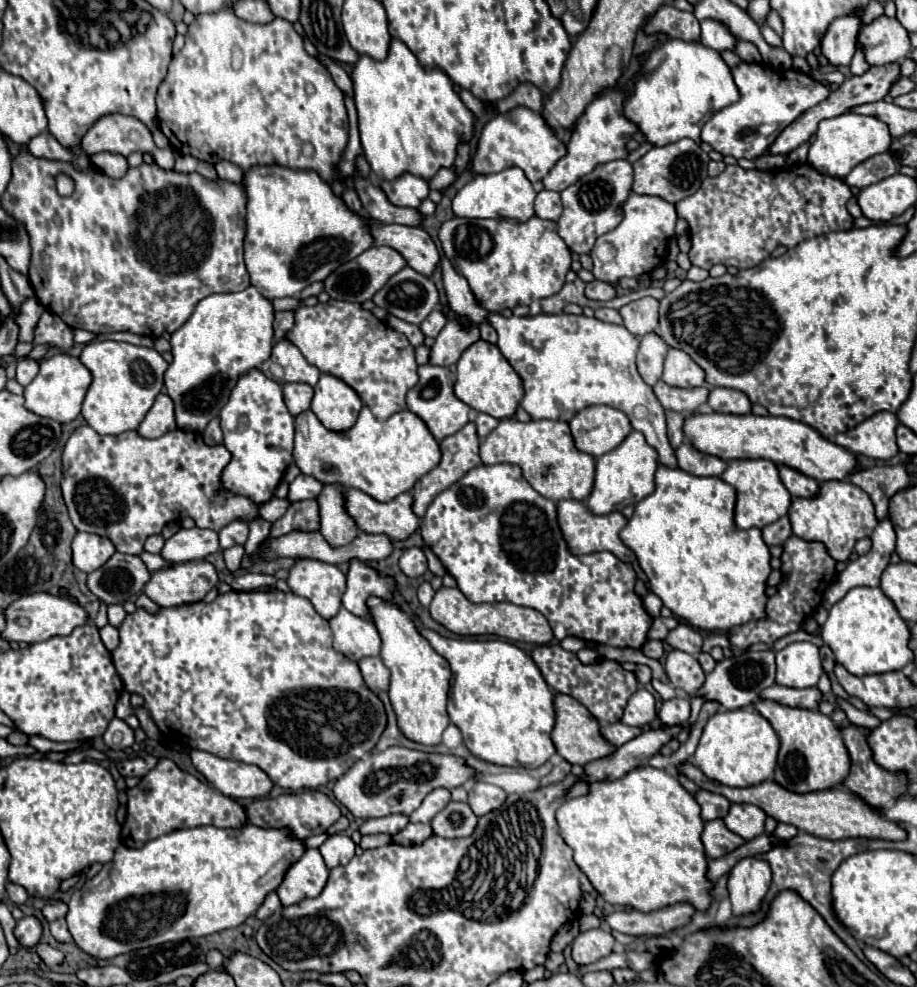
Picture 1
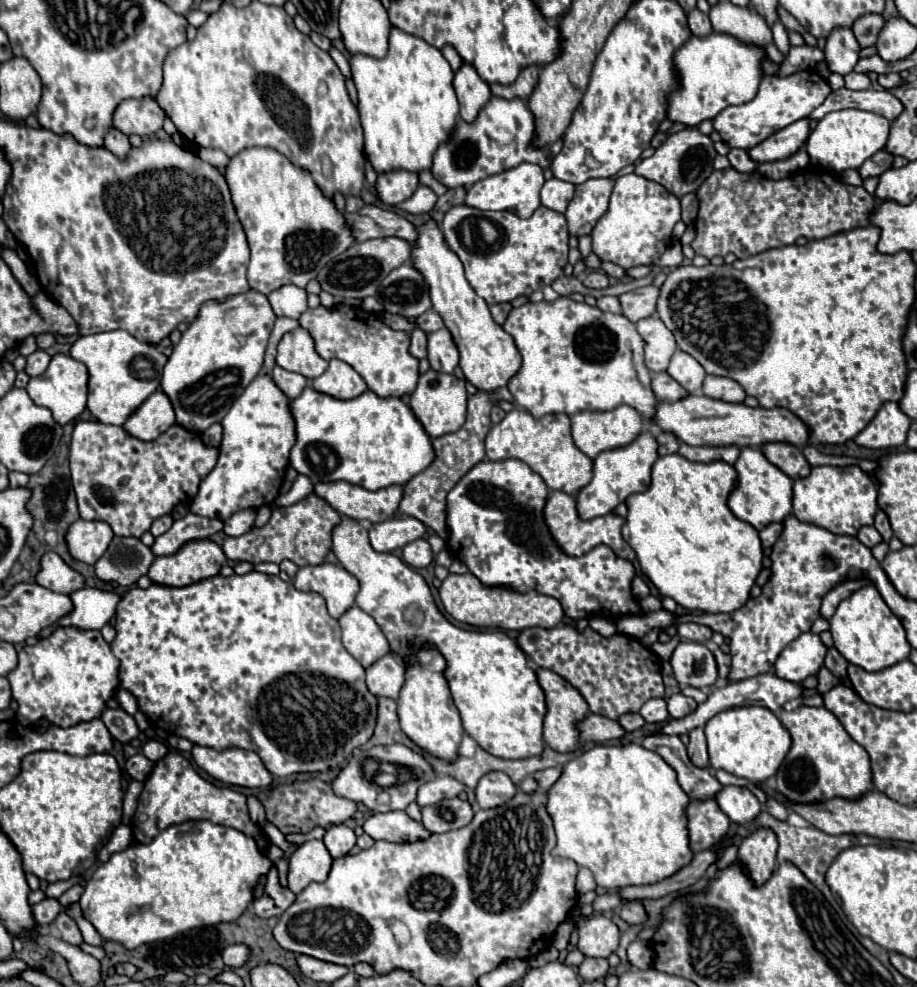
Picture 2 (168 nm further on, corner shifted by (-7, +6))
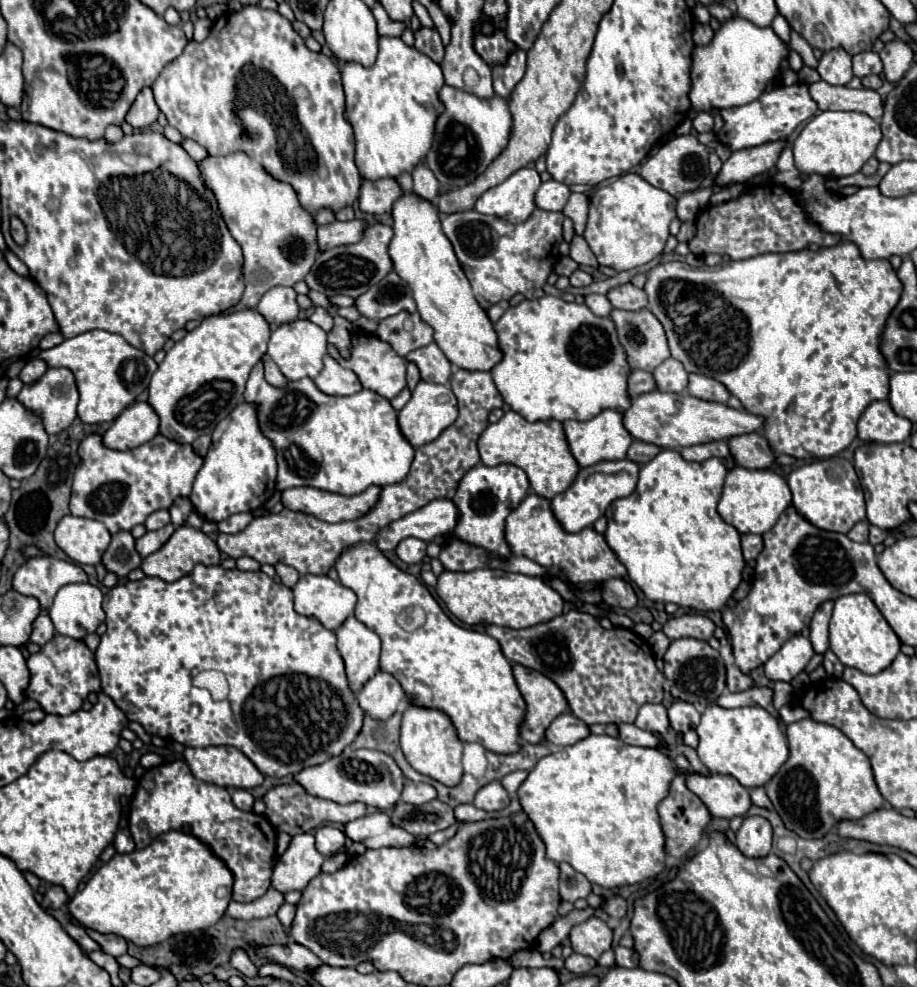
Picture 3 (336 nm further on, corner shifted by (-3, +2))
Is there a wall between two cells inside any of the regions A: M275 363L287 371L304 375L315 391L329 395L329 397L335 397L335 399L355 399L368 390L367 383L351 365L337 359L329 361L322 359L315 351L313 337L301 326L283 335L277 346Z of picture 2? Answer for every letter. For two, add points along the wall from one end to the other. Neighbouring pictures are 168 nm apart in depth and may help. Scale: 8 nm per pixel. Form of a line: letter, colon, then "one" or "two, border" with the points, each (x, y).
A: two, border (328, 361), (324, 371), (311, 382)

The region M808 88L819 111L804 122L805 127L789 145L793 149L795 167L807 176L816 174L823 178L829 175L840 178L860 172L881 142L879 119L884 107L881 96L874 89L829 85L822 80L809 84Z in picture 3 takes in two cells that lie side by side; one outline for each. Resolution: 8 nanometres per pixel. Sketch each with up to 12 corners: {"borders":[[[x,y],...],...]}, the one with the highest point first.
{"borders":[[[829,85],[808,88],[819,111],[855,111],[876,120],[877,90]],[[818,111],[793,149],[807,176],[860,172],[882,138],[879,120]]]}

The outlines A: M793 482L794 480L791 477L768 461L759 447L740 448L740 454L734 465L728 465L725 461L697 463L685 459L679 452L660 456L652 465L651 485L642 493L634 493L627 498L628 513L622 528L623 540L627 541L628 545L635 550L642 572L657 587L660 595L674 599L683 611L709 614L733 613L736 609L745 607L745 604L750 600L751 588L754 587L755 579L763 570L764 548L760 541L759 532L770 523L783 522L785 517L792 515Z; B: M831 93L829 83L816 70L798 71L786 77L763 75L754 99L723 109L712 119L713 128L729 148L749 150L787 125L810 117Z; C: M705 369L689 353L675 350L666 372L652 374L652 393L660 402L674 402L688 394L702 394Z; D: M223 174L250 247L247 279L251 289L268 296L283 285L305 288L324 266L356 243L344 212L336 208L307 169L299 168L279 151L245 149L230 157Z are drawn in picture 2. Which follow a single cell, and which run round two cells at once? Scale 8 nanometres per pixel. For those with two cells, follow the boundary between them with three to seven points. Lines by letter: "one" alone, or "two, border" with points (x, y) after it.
A: two, border (733, 465), (737, 483), (727, 496), (727, 507), (739, 519), (760, 531)
B: one
C: two, border (665, 372), (672, 376), (688, 393)
D: one

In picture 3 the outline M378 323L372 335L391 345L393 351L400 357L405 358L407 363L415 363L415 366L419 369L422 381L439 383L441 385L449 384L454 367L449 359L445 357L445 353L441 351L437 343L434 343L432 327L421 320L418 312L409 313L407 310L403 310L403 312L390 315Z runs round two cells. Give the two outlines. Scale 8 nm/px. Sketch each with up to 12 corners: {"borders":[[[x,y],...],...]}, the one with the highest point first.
{"borders":[[[403,310],[378,323],[372,335],[404,358],[434,342],[418,312]],[[437,343],[404,358],[422,381],[449,384],[454,367]]]}

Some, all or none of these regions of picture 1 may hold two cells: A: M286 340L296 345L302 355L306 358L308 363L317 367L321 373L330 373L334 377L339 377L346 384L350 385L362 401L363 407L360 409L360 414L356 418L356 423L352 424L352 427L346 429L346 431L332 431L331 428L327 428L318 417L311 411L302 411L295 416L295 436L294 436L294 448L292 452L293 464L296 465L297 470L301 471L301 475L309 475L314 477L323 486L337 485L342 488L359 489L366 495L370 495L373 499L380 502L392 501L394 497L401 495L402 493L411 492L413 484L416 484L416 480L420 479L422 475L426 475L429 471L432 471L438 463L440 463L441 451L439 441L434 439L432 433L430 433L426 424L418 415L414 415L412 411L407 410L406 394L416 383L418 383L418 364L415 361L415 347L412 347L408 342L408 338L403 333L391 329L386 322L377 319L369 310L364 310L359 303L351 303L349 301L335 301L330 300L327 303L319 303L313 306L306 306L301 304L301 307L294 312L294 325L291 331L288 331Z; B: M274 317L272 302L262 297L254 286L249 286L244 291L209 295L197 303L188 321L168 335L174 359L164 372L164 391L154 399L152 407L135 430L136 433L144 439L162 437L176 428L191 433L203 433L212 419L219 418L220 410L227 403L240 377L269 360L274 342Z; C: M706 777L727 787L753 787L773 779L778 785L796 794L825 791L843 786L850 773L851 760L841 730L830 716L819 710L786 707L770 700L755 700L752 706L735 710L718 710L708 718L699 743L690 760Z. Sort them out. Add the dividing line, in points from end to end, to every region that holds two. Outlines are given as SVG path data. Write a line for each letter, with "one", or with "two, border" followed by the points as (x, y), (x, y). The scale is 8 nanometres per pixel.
A: two, border (363, 405), (365, 404), (380, 420), (399, 410), (406, 410)
B: two, border (164, 391), (172, 401), (172, 414), (176, 427)
C: two, border (751, 706), (769, 722), (779, 739), (779, 749), (772, 778)

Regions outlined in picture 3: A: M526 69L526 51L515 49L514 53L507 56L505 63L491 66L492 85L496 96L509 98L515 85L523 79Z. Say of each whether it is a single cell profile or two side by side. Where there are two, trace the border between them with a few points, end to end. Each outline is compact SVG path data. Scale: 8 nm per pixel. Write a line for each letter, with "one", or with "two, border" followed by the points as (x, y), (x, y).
A: one

